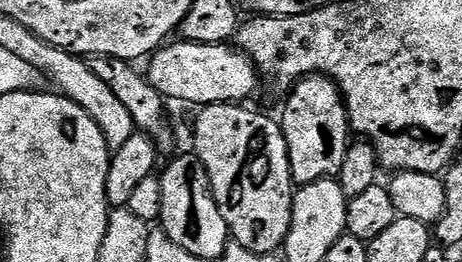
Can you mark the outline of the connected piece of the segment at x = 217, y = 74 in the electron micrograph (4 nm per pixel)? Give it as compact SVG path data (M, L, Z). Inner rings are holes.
M179 39L175 42L167 43L158 49L153 56L149 57L148 65L150 69L145 70L146 80L155 88L159 94L167 101L179 100L182 104L198 104L205 106L207 104L238 104L246 102L250 95L258 88L260 73L254 67L253 60L245 56L243 52L238 51L237 47L225 44L197 44L191 40Z

